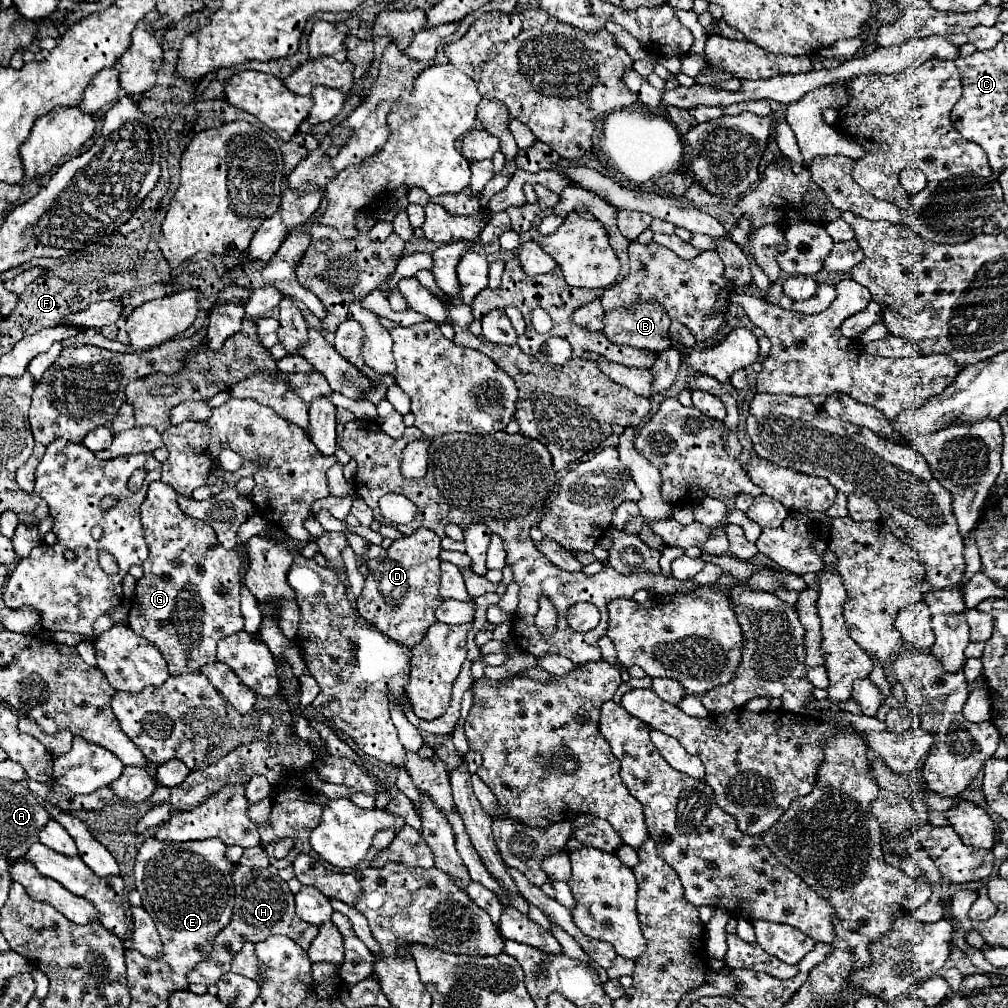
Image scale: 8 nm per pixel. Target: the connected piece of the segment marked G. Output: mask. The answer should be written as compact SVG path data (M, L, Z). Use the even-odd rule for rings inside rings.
M153 481L149 485L147 499L141 505L141 521L149 557L141 565L143 577L137 581L135 599L129 609L129 627L161 651L171 675L199 673L201 665L215 661L219 639L243 631L243 617L239 611L241 559L233 549L221 547L215 531L205 521L193 521L193 517L185 515L177 503L175 489L163 481Z

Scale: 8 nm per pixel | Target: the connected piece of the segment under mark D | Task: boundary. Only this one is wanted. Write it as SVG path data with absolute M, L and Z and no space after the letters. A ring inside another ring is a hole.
M417 529L413 535L403 537L393 541L393 545L389 547L385 557L377 557L369 561L369 575L365 579L365 587L357 599L357 611L359 615L369 621L371 625L375 625L381 633L389 635L393 641L403 643L407 647L415 647L417 643L421 643L421 639L425 637L427 629L437 621L435 619L435 609L441 605L441 597L439 597L439 557L437 553L441 551L439 545L439 537L435 533L431 533L429 529Z

